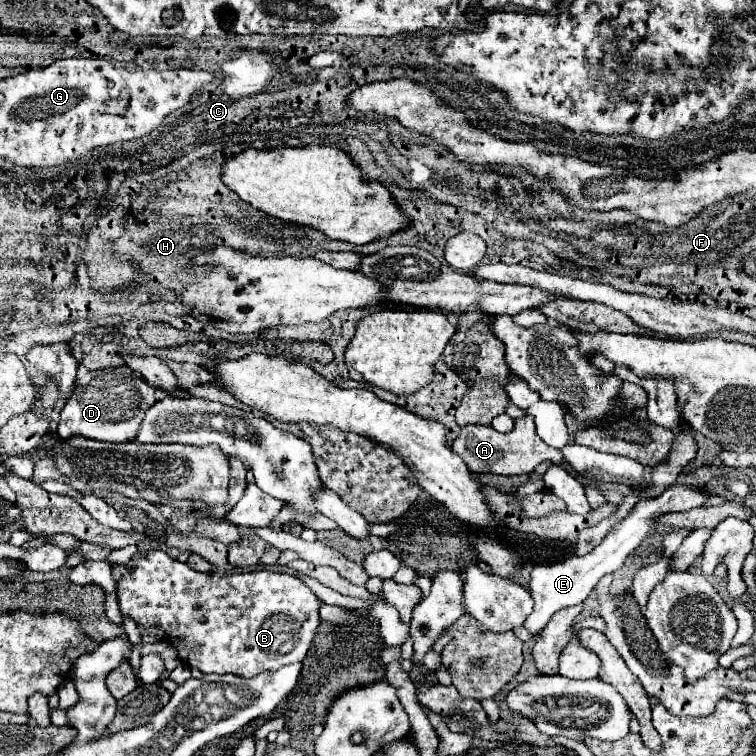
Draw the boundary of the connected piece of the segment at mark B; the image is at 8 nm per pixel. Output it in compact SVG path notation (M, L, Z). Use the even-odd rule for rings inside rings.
M150 550L118 582L120 610L138 626L154 632L164 632L164 638L178 650L186 666L198 668L202 674L236 674L252 678L262 672L302 662L316 632L318 598L292 574L278 572L246 572L246 574L202 574L188 564L172 560L164 550Z

